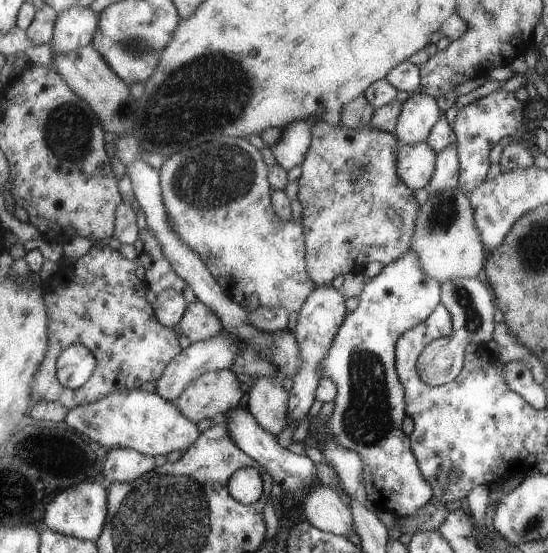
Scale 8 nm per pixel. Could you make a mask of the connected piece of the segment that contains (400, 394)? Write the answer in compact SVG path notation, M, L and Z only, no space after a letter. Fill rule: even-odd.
M411 250L404 257L385 266L364 285L358 297L361 301L359 308L348 312L319 371L321 376L332 378L338 386L334 413L326 421L327 430L340 445L357 451L363 457L367 499L372 500L380 510L394 512L397 516L411 516L432 501L433 493L432 485L423 474L413 452L410 436L402 429L409 413L406 390L397 372L397 343L409 329L428 319L433 307L440 301L439 283L424 271L418 252Z

